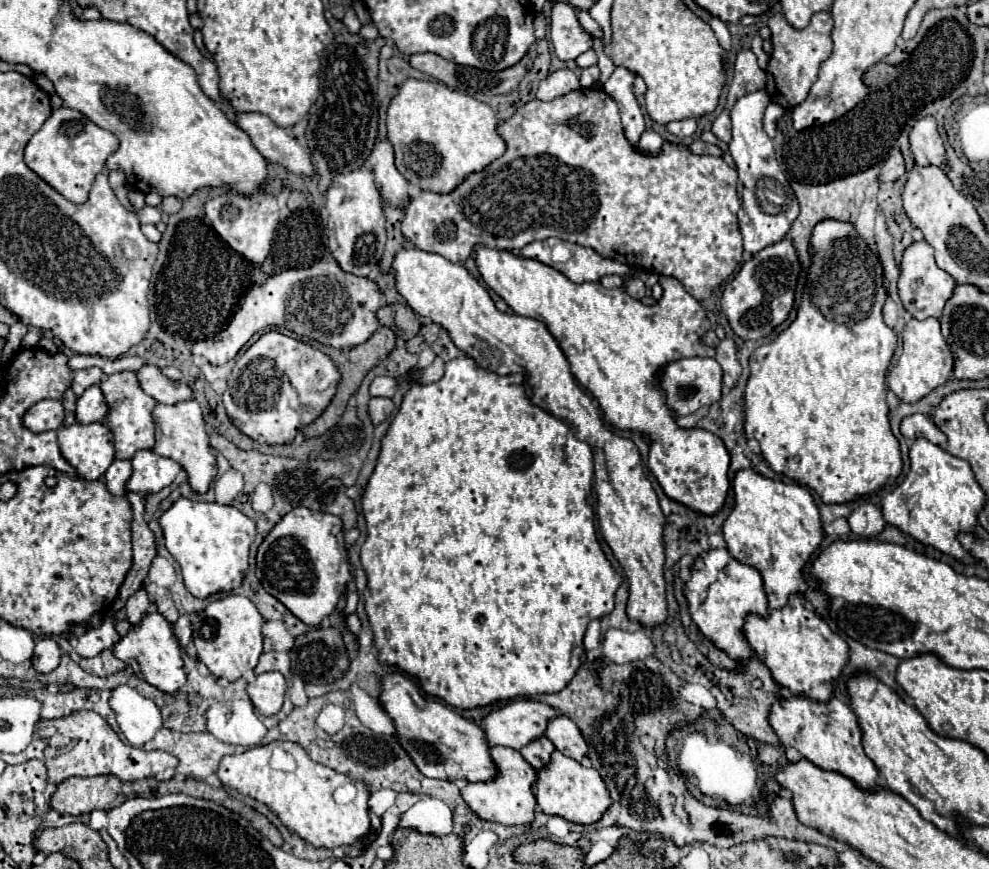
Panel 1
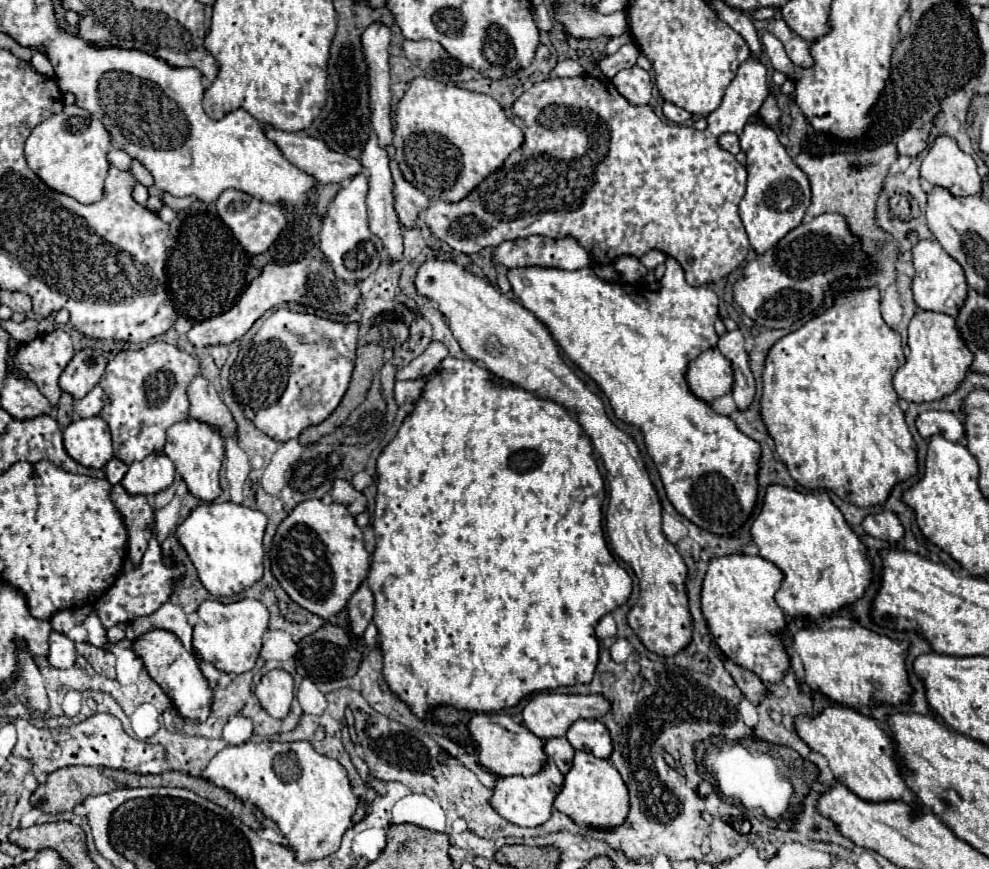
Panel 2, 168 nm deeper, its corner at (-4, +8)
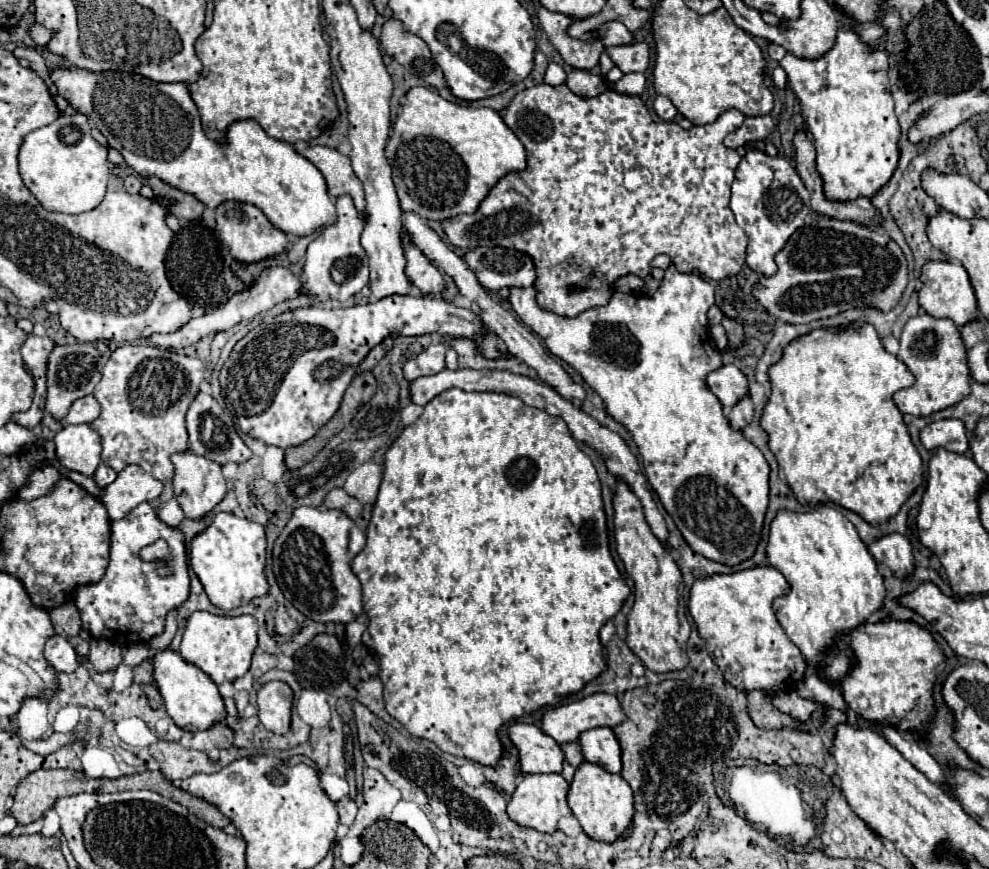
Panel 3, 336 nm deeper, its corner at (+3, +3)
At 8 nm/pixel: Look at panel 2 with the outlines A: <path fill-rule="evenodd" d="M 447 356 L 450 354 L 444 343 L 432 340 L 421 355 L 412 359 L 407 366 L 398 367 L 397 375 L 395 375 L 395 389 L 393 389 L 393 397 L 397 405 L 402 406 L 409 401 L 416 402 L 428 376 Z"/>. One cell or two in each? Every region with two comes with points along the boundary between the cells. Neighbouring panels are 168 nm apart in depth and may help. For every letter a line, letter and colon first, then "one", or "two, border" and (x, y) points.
A: two, border (427, 377), (422, 376), (419, 379), (396, 381)

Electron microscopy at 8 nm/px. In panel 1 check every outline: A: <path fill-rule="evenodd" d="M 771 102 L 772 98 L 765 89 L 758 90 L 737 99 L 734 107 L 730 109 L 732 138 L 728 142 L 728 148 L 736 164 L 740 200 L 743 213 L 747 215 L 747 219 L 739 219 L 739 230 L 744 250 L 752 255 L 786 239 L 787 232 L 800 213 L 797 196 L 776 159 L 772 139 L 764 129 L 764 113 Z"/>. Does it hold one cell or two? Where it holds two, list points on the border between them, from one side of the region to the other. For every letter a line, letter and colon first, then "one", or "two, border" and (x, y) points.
A: one

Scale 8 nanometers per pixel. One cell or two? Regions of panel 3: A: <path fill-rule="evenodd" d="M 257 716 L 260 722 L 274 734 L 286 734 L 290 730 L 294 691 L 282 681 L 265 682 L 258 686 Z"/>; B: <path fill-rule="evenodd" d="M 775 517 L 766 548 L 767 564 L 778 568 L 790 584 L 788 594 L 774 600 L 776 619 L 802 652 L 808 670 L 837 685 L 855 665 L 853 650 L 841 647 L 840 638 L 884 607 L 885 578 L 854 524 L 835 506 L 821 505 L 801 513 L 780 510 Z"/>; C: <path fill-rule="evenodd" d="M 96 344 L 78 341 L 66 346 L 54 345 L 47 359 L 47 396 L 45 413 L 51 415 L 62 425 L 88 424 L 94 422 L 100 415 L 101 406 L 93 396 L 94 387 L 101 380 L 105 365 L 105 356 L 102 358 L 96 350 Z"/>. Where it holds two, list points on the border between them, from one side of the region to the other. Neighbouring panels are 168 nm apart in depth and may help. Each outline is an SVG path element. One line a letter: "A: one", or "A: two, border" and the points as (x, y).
A: one
B: one
C: two, border (92, 394), (80, 397), (68, 409), (61, 421)

